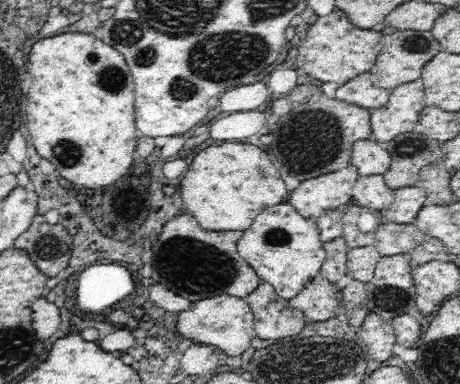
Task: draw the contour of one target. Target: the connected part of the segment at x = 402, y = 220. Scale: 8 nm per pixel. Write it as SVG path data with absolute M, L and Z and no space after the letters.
M407 186L393 191L393 202L384 209L386 220L398 224L414 223L418 211L429 203L426 191L418 186Z

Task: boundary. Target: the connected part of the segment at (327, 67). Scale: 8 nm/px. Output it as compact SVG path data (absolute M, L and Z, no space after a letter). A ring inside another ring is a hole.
M334 10L332 14L318 18L316 24L308 30L306 40L298 44L298 60L306 74L322 82L346 84L358 74L368 72L376 64L383 45L383 36L374 30L360 30L348 22L342 10Z

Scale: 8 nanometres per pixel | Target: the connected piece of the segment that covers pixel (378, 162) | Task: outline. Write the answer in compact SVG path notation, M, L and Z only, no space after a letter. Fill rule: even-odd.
M373 138L354 142L351 163L360 176L383 175L390 168L391 156L386 147Z

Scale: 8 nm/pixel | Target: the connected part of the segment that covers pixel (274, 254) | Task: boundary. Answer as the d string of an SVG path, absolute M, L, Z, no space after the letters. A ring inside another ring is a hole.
M282 202L278 206L270 206L258 214L254 224L244 231L238 239L237 251L240 257L246 261L262 279L262 282L271 284L274 290L282 298L290 300L294 298L314 277L316 277L327 258L327 252L319 237L319 228L315 219L304 218L288 202Z

